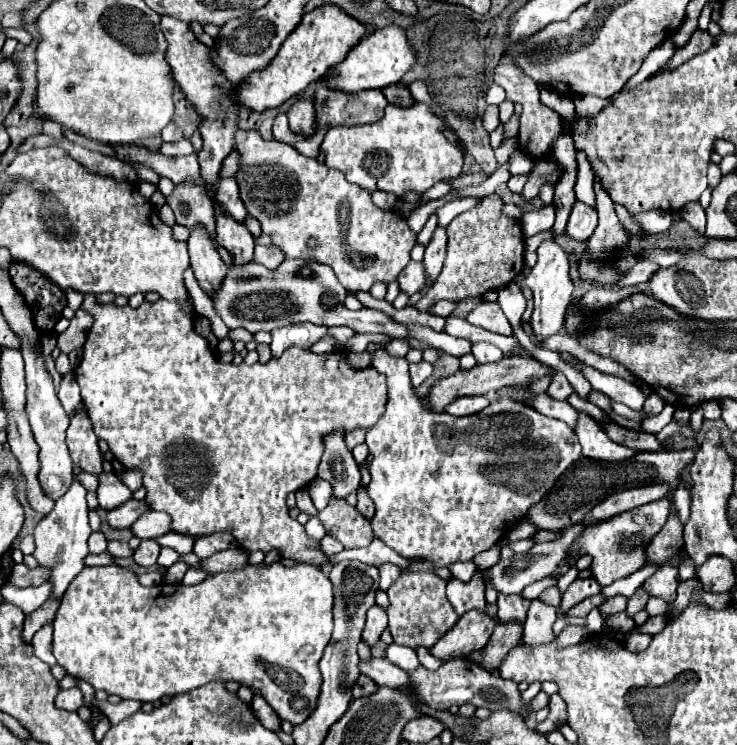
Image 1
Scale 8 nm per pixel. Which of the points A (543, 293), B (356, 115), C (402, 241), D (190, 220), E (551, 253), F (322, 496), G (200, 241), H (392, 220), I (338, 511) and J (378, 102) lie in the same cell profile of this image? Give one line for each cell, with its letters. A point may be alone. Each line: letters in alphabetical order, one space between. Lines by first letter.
A E
B J
C H
D
F
G
I

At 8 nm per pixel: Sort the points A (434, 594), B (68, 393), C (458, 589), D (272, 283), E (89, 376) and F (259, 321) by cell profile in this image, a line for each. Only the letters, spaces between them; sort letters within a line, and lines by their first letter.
A
B
C
D F
E

